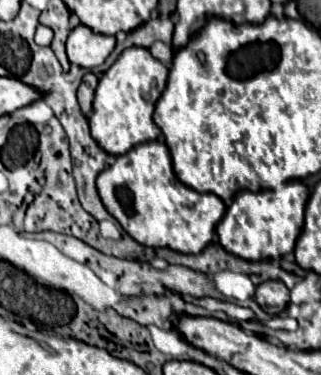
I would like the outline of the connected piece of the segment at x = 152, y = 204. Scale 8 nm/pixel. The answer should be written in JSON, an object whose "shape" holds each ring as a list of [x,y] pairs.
{"shape":[[[147,141],[135,145],[125,155],[119,155],[111,167],[107,167],[97,177],[99,197],[105,209],[121,223],[121,227],[145,247],[171,247],[181,253],[199,253],[213,239],[219,219],[225,215],[225,203],[213,193],[197,193],[195,189],[183,185],[171,167],[169,149],[163,141]]]}

